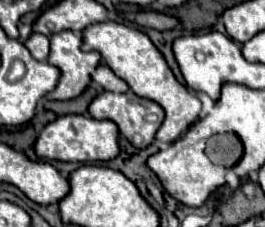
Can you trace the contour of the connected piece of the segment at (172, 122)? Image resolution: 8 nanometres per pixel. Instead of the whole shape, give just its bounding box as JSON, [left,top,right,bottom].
[81,22,201,144]

